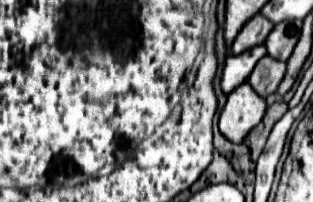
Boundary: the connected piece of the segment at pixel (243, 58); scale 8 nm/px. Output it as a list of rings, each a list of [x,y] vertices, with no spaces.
[[[260,44],[256,48],[250,48],[244,54],[238,54],[238,56],[232,54],[232,56],[228,56],[224,72],[222,72],[222,82],[220,82],[224,94],[230,94],[234,88],[244,84],[248,80],[250,72],[254,70],[256,62],[262,56],[266,56],[266,46],[264,44]]]

